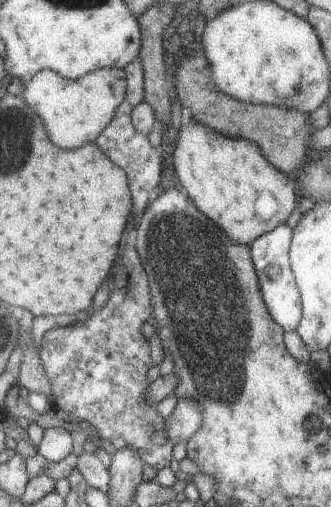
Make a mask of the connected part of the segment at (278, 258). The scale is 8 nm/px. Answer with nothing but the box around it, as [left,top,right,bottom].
[250,223,303,332]

